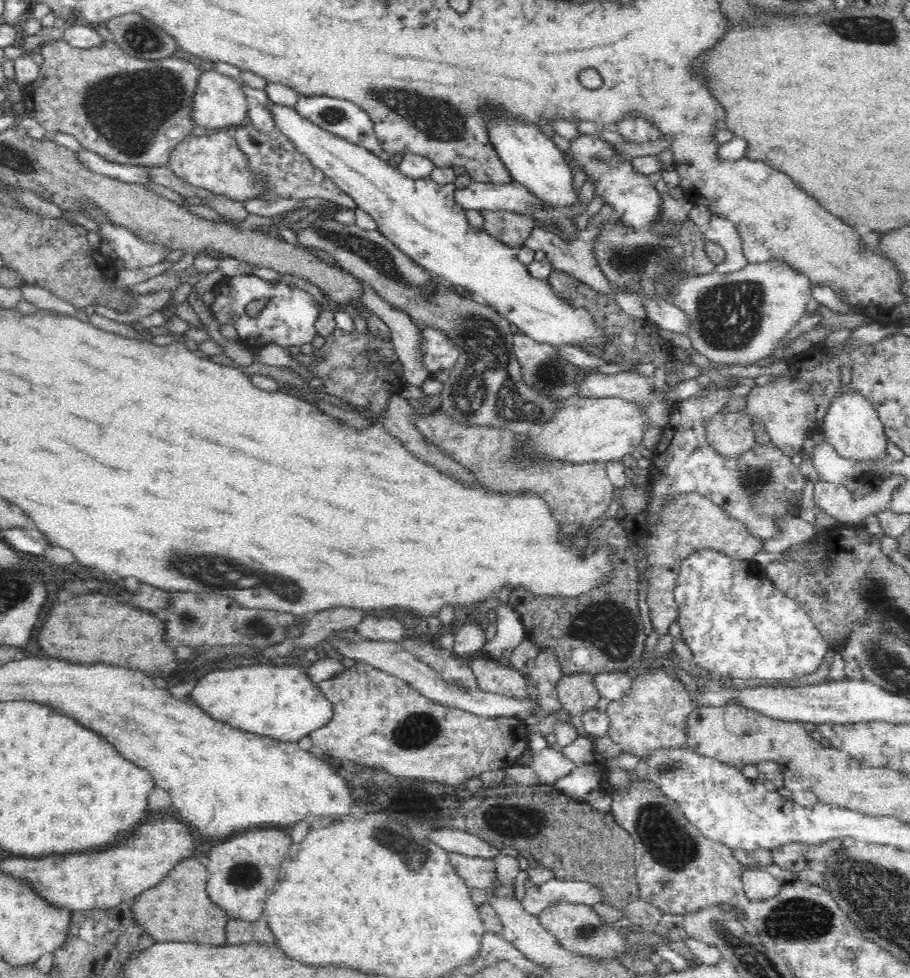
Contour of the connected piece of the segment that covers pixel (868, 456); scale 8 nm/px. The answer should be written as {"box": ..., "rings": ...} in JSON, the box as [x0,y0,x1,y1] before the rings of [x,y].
{"box":[822,384,887,469],"rings":[[[843,384],[843,388],[838,395],[834,396],[822,420],[822,435],[828,437],[830,445],[842,458],[850,458],[859,462],[869,461],[872,464],[870,469],[874,468],[874,460],[884,458],[887,440],[884,425],[870,401],[858,391],[850,391],[850,384]]]}

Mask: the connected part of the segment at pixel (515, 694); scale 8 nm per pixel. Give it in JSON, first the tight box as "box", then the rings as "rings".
{"box":[469,658,529,701],"rings":[[[490,658],[475,659],[469,665],[477,678],[478,688],[484,692],[506,695],[518,701],[529,698],[522,672]]]}

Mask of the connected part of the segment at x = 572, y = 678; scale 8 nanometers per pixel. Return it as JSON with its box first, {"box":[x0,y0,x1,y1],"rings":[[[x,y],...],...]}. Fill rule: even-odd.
{"box":[555,673,600,717],"rings":[[[588,673],[563,676],[556,686],[556,697],[562,706],[555,716],[570,715],[581,717],[595,707],[600,695],[594,685],[592,675]]]}

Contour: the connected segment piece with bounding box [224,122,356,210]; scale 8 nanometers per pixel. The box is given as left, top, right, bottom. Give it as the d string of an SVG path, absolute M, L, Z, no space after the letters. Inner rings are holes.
M248 122L236 127L227 127L224 131L247 158L248 168L245 170L248 174L252 173L252 183L260 187L257 199L271 202L280 198L321 198L341 208L356 209L356 203L350 196L346 195L320 168L314 167L305 154L296 150L293 141L282 134L278 127L262 132Z

